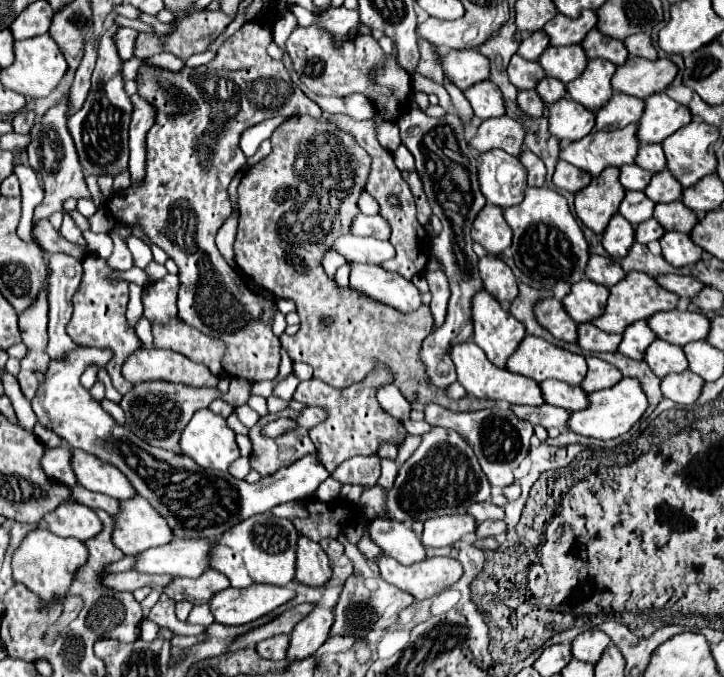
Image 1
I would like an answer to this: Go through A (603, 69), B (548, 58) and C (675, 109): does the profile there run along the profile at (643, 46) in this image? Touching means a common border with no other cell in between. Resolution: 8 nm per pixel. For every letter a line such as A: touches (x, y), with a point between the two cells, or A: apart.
A: apart
B: apart
C: apart

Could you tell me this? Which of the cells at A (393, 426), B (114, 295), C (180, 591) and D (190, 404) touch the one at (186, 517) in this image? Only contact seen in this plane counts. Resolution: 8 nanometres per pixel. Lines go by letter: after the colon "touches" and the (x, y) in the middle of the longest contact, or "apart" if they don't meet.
A: touches (322, 464)
B: touches (102, 348)
C: apart
D: touches (150, 443)

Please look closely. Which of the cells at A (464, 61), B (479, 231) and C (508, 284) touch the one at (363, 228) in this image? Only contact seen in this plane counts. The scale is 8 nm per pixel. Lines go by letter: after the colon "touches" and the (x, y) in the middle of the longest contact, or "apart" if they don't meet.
A: apart
B: apart
C: apart

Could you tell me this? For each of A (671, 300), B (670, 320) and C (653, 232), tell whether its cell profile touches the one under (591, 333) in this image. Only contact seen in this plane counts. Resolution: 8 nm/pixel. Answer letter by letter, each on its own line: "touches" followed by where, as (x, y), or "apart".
A: touches (605, 331)
B: apart
C: apart

